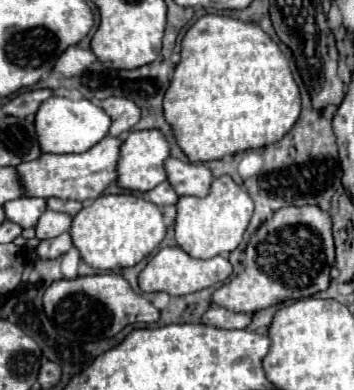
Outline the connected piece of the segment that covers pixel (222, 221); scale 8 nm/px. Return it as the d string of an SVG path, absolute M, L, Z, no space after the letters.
M219 176L213 180L211 190L205 198L183 196L177 202L175 218L175 240L193 258L227 256L235 250L243 238L243 232L253 214L253 200L247 190L237 186L231 176Z

